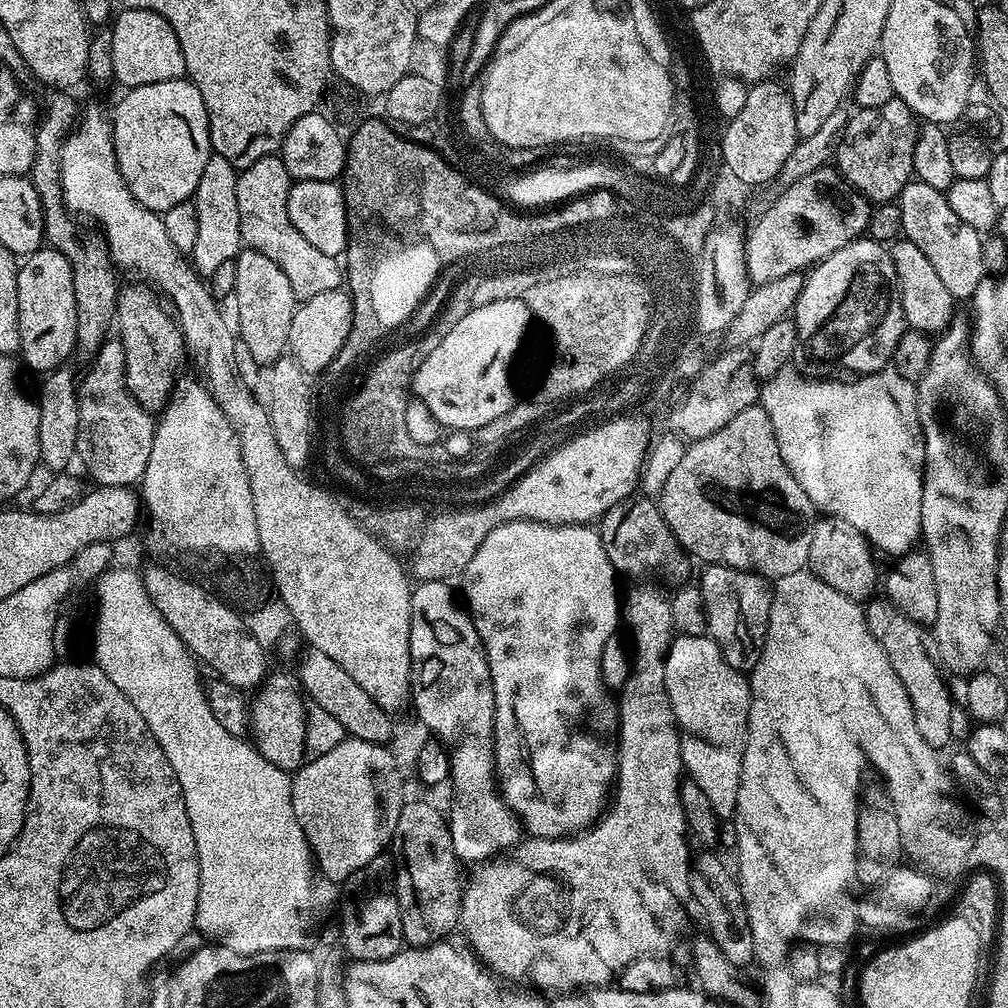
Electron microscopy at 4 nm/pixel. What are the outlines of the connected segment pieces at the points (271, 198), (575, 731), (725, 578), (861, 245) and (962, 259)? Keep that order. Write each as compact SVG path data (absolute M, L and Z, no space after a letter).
M279 155L258 158L258 162L238 175L238 222L243 243L276 262L291 283L297 301L301 301L341 287L342 264L337 257L322 254L322 250L310 246L310 242L298 234L294 222L290 222L288 199L293 183Z
M515 520L500 524L478 546L474 558L464 568L464 596L467 611L484 644L484 653L490 666L494 690L494 730L492 745L496 759L496 778L500 795L508 803L523 831L538 840L563 840L585 828L591 828L600 819L610 800L610 785L616 778L616 733L618 731L618 704L613 693L602 682L600 663L602 648L610 637L617 635L622 624L622 600L616 596L618 573L606 558L602 538L595 527L587 524L539 524L537 520Z
M709 564L703 570L698 587L704 599L707 635L722 650L726 662L730 662L734 670L750 674L754 666L758 666L766 642L773 585L757 573L722 564Z
M859 238L830 254L804 276L804 285L790 319L796 324L796 341L791 359L795 371L813 378L824 378L838 368L845 368L854 374L867 374L889 367L898 338L902 338L906 330L891 251L877 240Z
M913 179L909 182L900 191L898 203L902 210L903 239L914 242L914 246L926 254L938 279L945 284L946 290L950 290L953 301L971 301L978 282L986 275L982 233L974 230L974 226L966 226L966 222L962 222L962 218L950 210L945 193L934 190L934 186L926 186L921 180Z

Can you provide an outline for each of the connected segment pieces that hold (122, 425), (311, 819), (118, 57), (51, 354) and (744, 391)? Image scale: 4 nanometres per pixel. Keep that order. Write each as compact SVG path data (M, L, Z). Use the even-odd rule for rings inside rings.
M119 338L105 340L104 345L96 351L96 355L91 357L89 364L92 365L89 366L88 373L84 377L81 375L78 380L78 438L76 439L76 456L78 460L84 463L85 470L96 479L95 483L97 485L105 484L106 486L122 486L123 488L139 485L142 474L146 470L146 462L150 459L150 446L156 433L153 413L149 409L143 408L128 389L126 374L124 373L126 370L126 354Z
M355 738L338 742L334 750L322 754L322 758L314 758L314 762L302 766L292 776L294 818L298 818L298 826L302 826L302 834L306 834L312 859L325 878L333 882L346 881L350 874L362 870L366 862L378 858L391 845L394 826L398 826L398 814L406 802L403 778L385 745Z
M121 7L110 24L112 34L112 74L115 83L127 90L138 86L150 86L154 82L170 82L181 79L186 73L182 58L182 46L178 46L178 34L154 10Z
M42 246L23 257L18 267L18 330L19 355L27 371L50 373L76 352L74 274L70 274L70 262L51 246Z
M729 347L713 364L705 363L695 376L691 377L684 397L668 412L667 426L685 441L701 440L726 426L734 414L757 403L758 384L752 375L750 356L744 348Z

